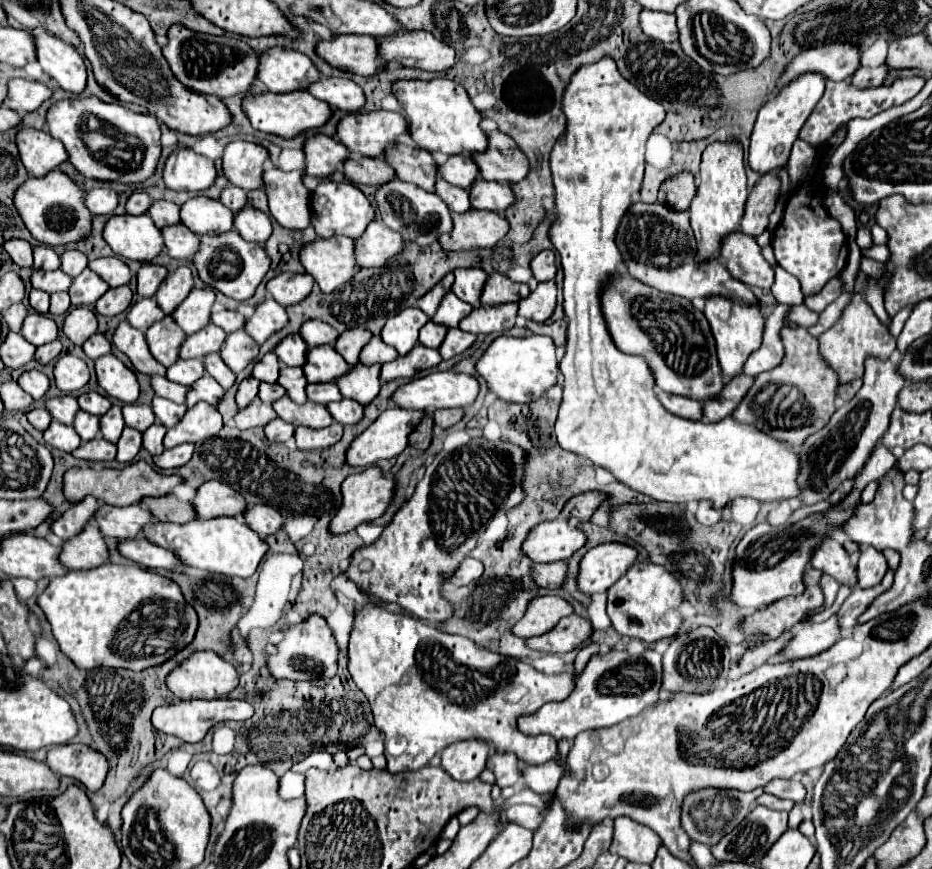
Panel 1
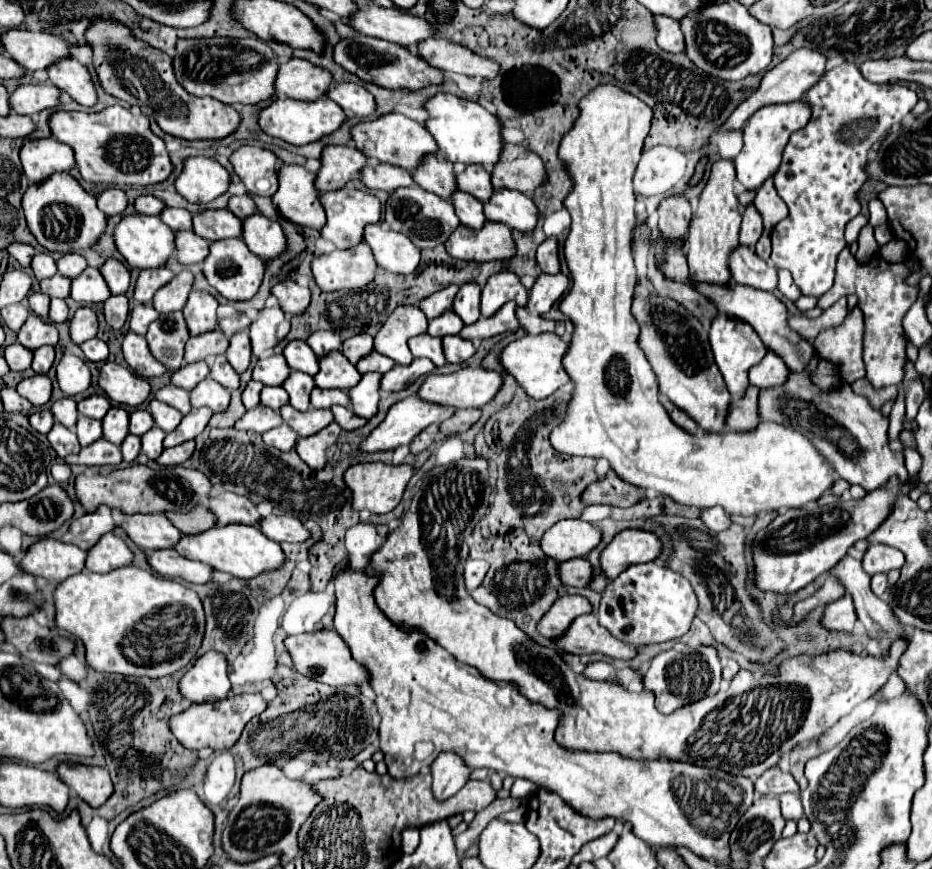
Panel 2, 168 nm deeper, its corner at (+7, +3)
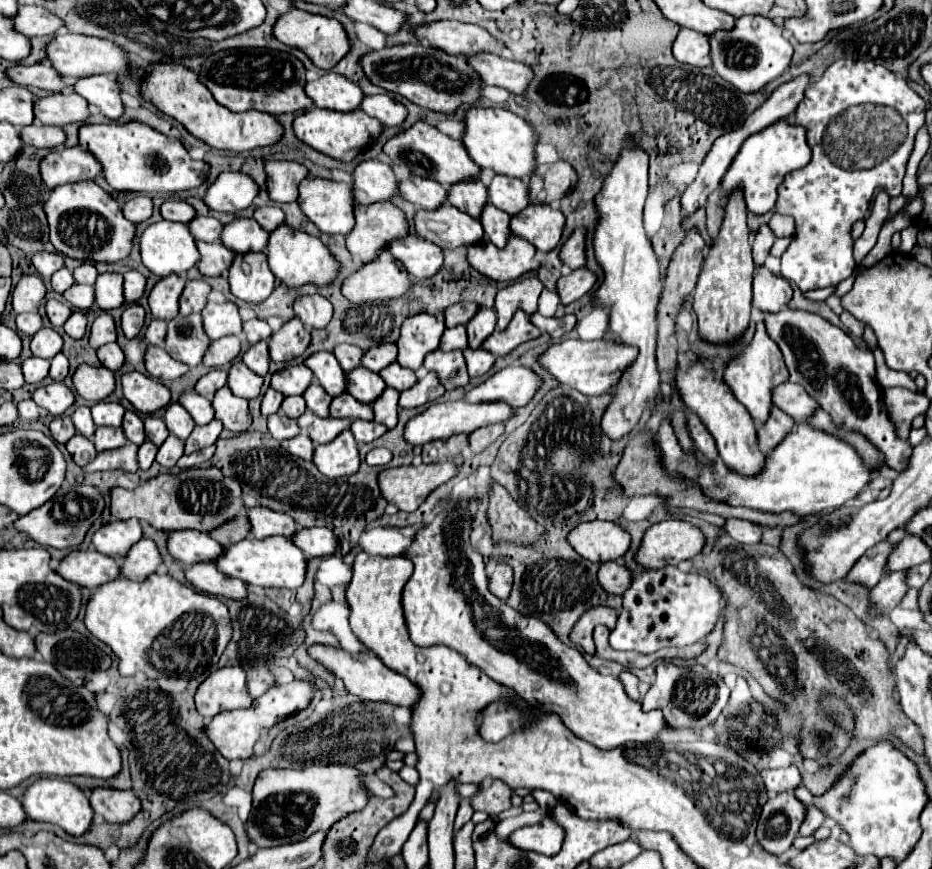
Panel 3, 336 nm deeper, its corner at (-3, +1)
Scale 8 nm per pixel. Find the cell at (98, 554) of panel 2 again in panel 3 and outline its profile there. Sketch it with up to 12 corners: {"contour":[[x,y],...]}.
{"contour":[[140,539],[122,559],[120,575],[144,581],[162,559],[152,539]]}

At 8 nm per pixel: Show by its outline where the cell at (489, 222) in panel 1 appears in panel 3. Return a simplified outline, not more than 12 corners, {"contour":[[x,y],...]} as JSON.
{"contour":[[516,235],[504,249],[468,247],[476,271],[510,281],[540,267],[536,249]]}

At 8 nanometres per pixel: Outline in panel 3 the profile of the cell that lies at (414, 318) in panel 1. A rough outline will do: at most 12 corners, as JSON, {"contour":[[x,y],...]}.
{"contour":[[418,313],[400,327],[398,363],[412,371],[438,349],[444,317]]}

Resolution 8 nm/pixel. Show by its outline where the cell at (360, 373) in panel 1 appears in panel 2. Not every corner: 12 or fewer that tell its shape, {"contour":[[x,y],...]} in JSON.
{"contour":[[378,373],[362,375],[348,391],[352,409],[364,419],[378,413]]}

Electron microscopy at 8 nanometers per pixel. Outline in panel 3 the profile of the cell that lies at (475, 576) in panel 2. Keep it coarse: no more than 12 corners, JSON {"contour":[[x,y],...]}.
{"contour":[[496,565],[488,575],[488,589],[502,601],[512,589],[512,569]]}

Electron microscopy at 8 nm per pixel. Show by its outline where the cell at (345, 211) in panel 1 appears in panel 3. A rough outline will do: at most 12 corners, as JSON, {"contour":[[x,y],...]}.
{"contour":[[390,201],[356,203],[346,249],[358,263],[408,233]]}

